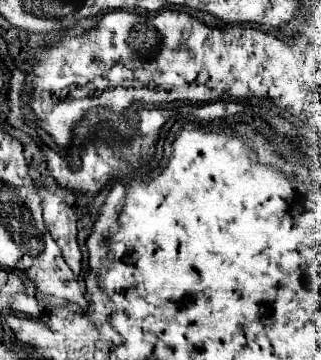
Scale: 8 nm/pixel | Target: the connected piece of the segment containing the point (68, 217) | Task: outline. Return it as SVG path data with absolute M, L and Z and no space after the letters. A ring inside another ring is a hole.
M39 189L41 197L41 209L43 209L43 221L51 237L57 241L57 245L63 251L65 263L71 267L75 275L81 275L83 271L83 255L77 245L77 215L71 207L65 205L65 201L51 193L49 189Z

